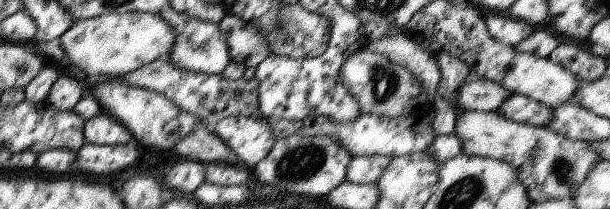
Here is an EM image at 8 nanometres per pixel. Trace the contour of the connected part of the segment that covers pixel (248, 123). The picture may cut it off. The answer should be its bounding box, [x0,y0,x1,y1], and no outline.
[211,115,272,170]

